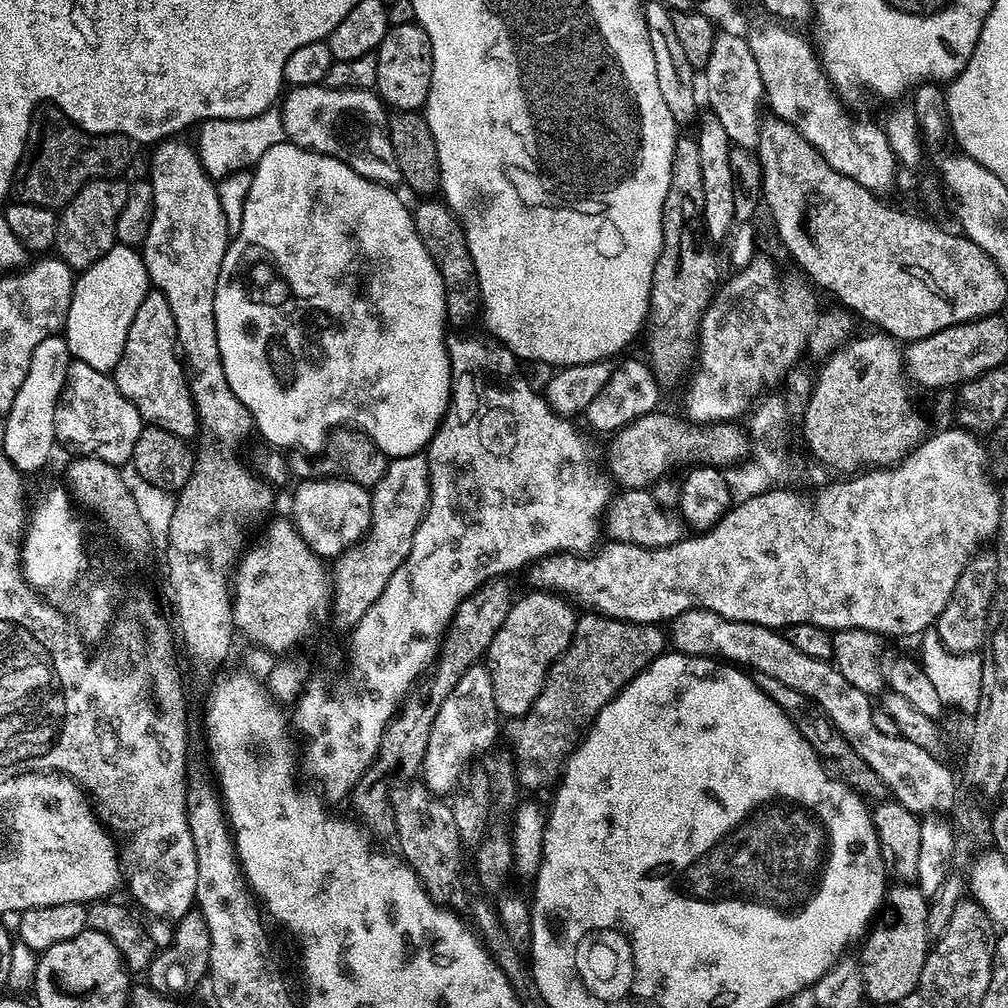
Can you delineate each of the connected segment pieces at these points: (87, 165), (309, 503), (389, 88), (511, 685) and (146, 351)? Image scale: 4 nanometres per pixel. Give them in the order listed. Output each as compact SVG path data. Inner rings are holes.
M40 106L33 111L32 124L26 129L24 141L24 156L16 166L14 177L14 196L19 203L41 204L43 207L59 209L68 204L92 180L110 180L125 175L128 163L132 160L133 141L127 136L116 132L89 132L80 127L77 121L60 106Z
M343 478L322 480L301 480L292 492L292 513L290 519L298 534L321 558L340 556L354 546L368 532L372 521L372 493L358 486L358 482Z
M417 23L389 27L375 53L378 58L375 91L384 104L396 112L423 109L428 102L432 81L432 47L424 29Z
M543 590L529 593L513 603L506 622L498 626L498 634L494 634L494 642L490 642L486 653L496 711L501 717L519 718L534 706L552 663L570 646L576 629L577 609L565 597Z
M148 291L126 335L125 349L114 369L118 390L140 411L141 421L170 430L191 441L198 432L196 407L188 389L186 369L176 343L176 323L164 292Z

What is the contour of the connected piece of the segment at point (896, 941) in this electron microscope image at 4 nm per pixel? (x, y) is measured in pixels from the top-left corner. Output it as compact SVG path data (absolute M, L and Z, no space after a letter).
M900 882L895 886L897 888L887 889L886 900L889 905L892 903L896 921L889 928L874 928L863 941L864 949L858 955L865 997L876 1004L896 1004L911 992L913 995L920 987L922 966L930 951L926 926L929 897L922 895L912 882Z

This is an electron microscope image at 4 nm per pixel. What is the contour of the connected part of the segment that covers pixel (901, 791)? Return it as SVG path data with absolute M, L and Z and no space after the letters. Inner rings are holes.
M695 608L672 619L670 644L675 651L687 656L719 658L753 673L770 674L770 678L778 678L782 686L790 686L790 690L806 694L806 698L813 700L821 713L844 734L850 746L858 750L862 760L882 778L895 803L906 806L906 810L917 814L948 814L955 809L958 780L955 775L952 777L946 765L940 764L944 762L900 735L882 734L882 730L874 726L874 704L870 696L852 686L832 662L802 654L802 650L795 648L783 631L750 622L734 622L722 618L722 614Z

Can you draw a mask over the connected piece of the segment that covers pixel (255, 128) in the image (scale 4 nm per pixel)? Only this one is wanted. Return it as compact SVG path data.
M276 106L248 119L206 120L201 123L198 131L200 136L196 141L197 155L204 171L214 180L224 180L253 167L271 146L283 143L286 138L280 108Z

